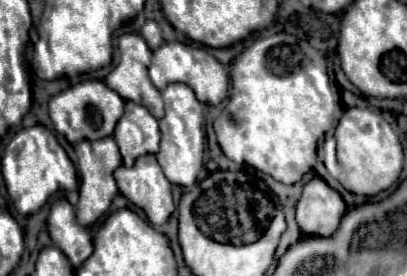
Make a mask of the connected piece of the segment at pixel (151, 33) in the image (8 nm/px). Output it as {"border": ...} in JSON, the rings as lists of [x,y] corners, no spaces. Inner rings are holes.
{"border":[[[146,21],[146,25],[142,27],[140,35],[146,39],[146,43],[148,43],[150,49],[156,49],[156,47],[160,47],[160,45],[164,43],[164,39],[162,39],[162,29],[158,27],[156,21]]]}

